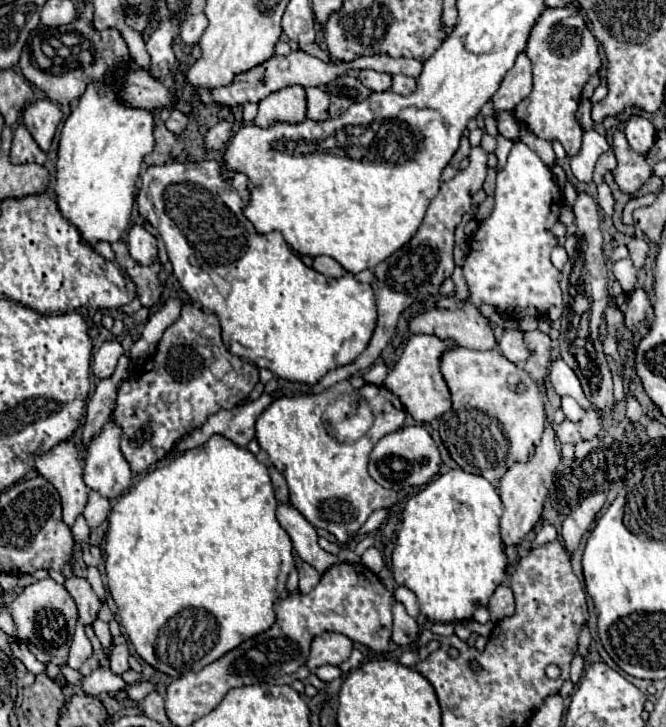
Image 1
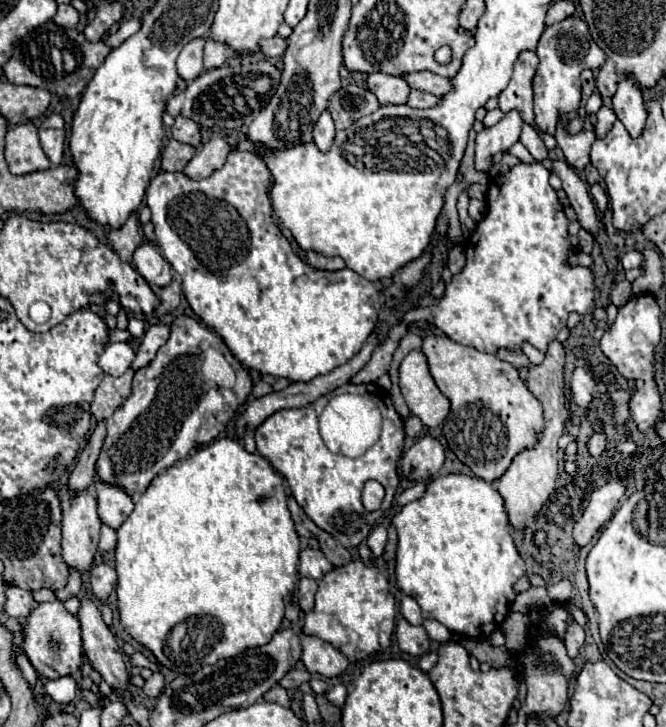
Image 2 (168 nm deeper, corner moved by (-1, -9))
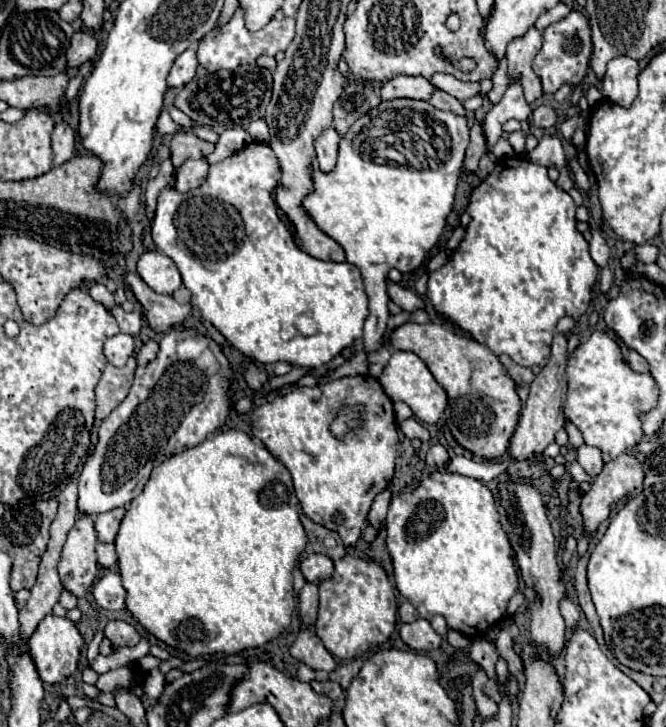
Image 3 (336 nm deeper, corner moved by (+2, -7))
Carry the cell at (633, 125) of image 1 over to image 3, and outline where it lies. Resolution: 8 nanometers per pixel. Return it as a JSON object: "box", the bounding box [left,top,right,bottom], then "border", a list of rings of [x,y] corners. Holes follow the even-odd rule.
{"box":[602,57,640,109],"border":[[[616,57],[608,63],[608,71],[602,79],[602,95],[616,105],[630,109],[638,97],[638,75],[640,65],[630,57]]]}

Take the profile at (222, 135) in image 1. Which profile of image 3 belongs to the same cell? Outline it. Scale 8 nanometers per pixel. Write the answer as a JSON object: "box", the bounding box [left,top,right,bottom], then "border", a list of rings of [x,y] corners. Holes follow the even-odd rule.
{"box":[176,159,210,193],"border":[[[188,159],[176,169],[176,191],[186,193],[188,189],[200,187],[208,177],[210,163],[206,159]]]}

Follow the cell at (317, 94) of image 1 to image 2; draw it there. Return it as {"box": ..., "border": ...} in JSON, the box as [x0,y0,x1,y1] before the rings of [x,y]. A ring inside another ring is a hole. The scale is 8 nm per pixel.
{"box":[313,111,335,151],"border":[[[325,111],[325,113],[319,117],[319,121],[317,121],[315,129],[313,129],[313,141],[315,141],[315,145],[317,145],[321,151],[329,151],[333,139],[335,139],[335,125],[333,125],[331,115]]]}

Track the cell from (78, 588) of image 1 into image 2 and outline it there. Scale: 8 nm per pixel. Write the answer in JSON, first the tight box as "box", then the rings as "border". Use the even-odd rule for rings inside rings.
{"box":[79,599,129,695],"border":[[[91,599],[81,601],[79,611],[83,649],[89,663],[99,671],[99,675],[111,685],[113,691],[125,695],[129,689],[129,673],[113,633],[103,623],[97,605]]]}

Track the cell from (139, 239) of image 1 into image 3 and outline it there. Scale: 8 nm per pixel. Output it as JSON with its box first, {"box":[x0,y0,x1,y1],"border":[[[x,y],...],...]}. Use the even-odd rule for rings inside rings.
{"box":[138,251,182,295],"border":[[[146,251],[140,255],[138,275],[156,293],[172,295],[182,285],[182,279],[174,261],[160,251]]]}

